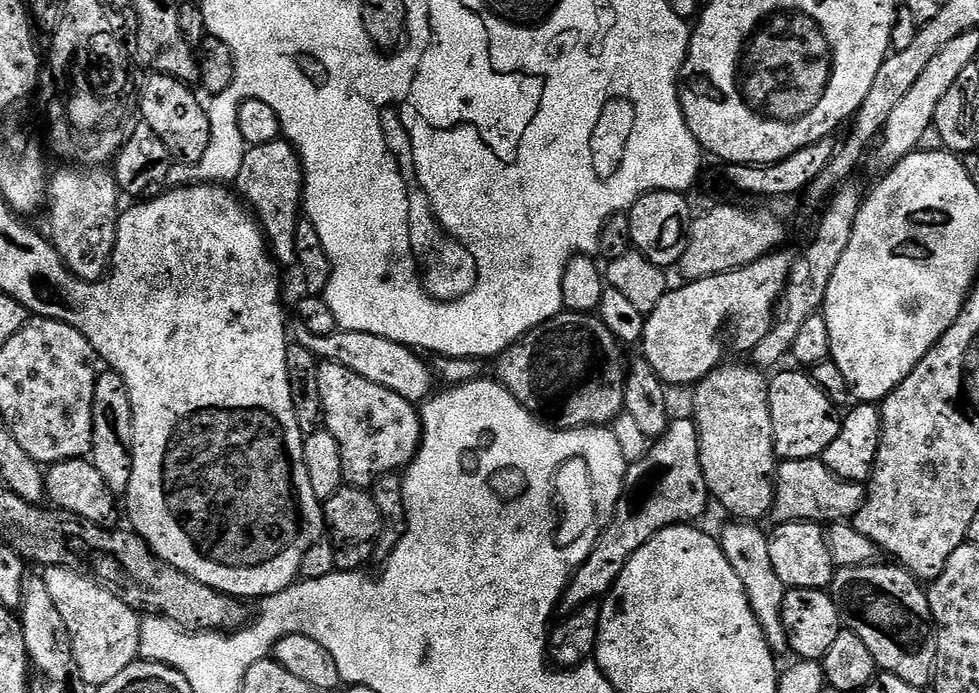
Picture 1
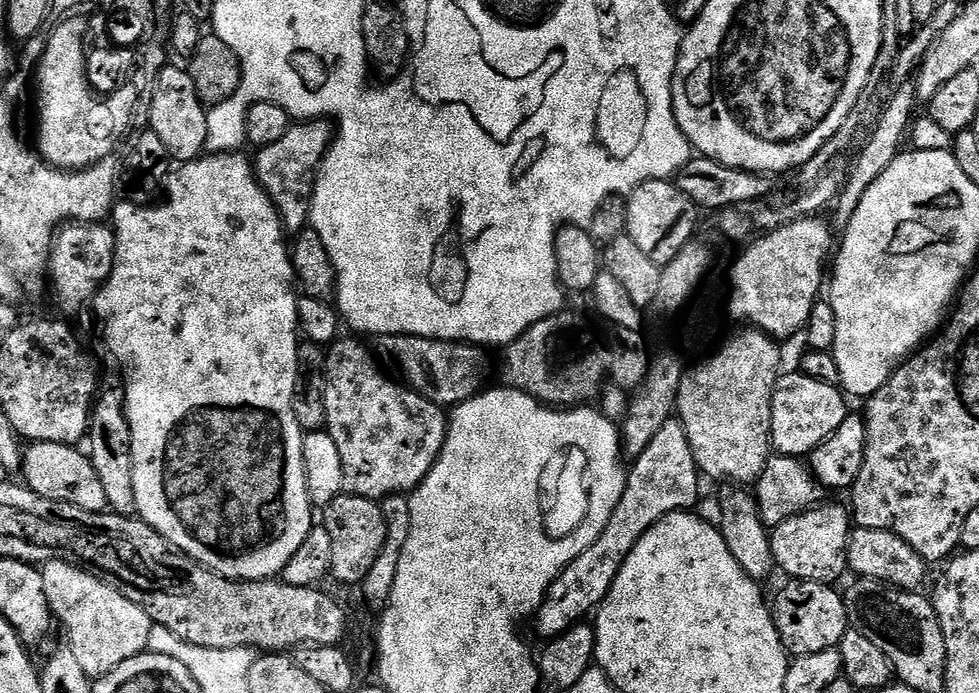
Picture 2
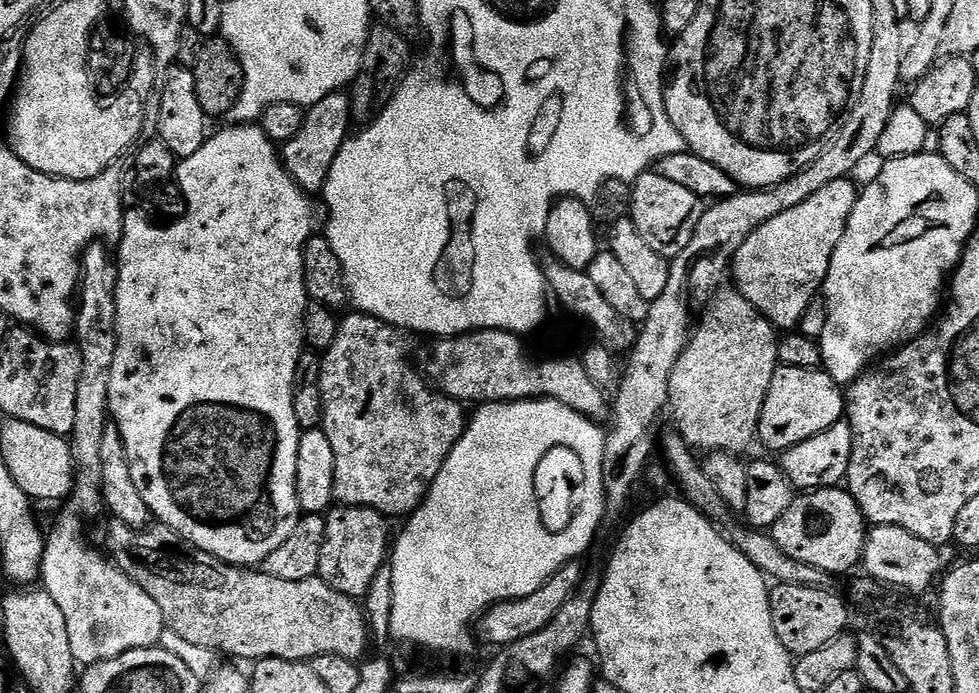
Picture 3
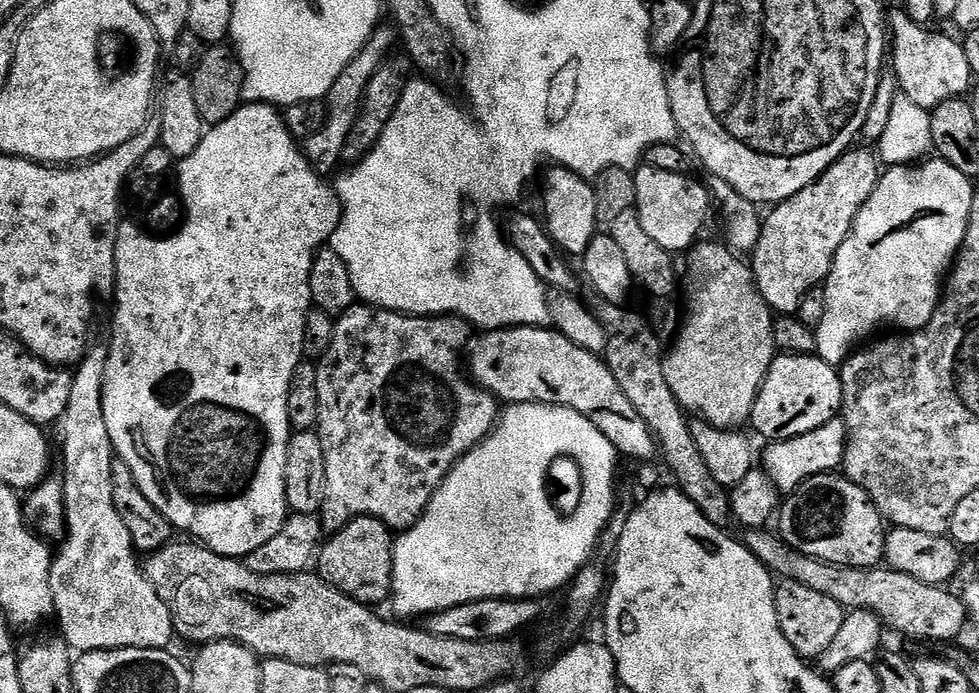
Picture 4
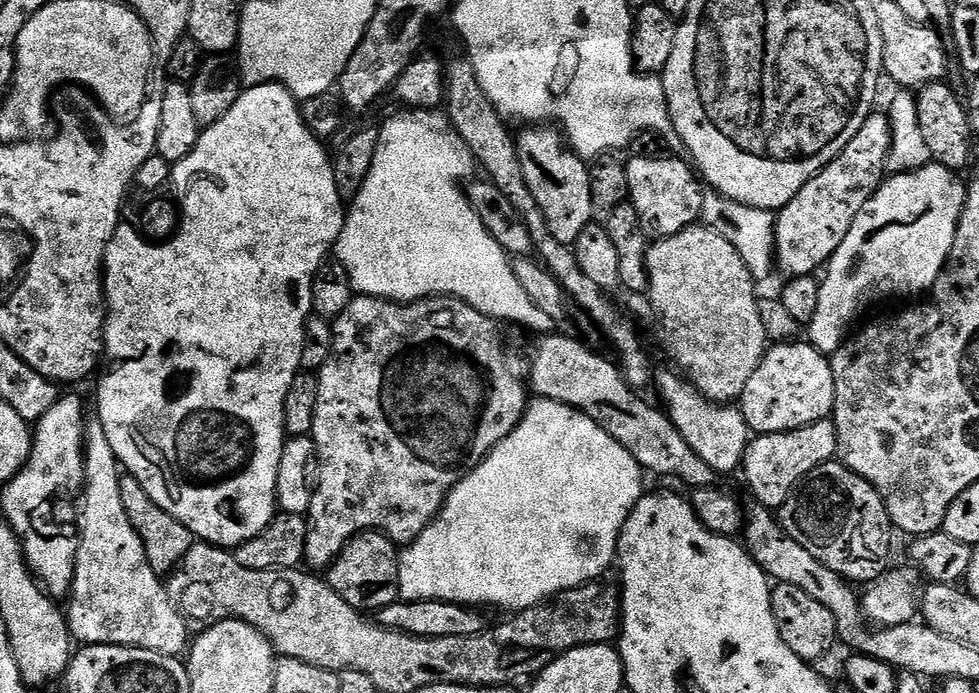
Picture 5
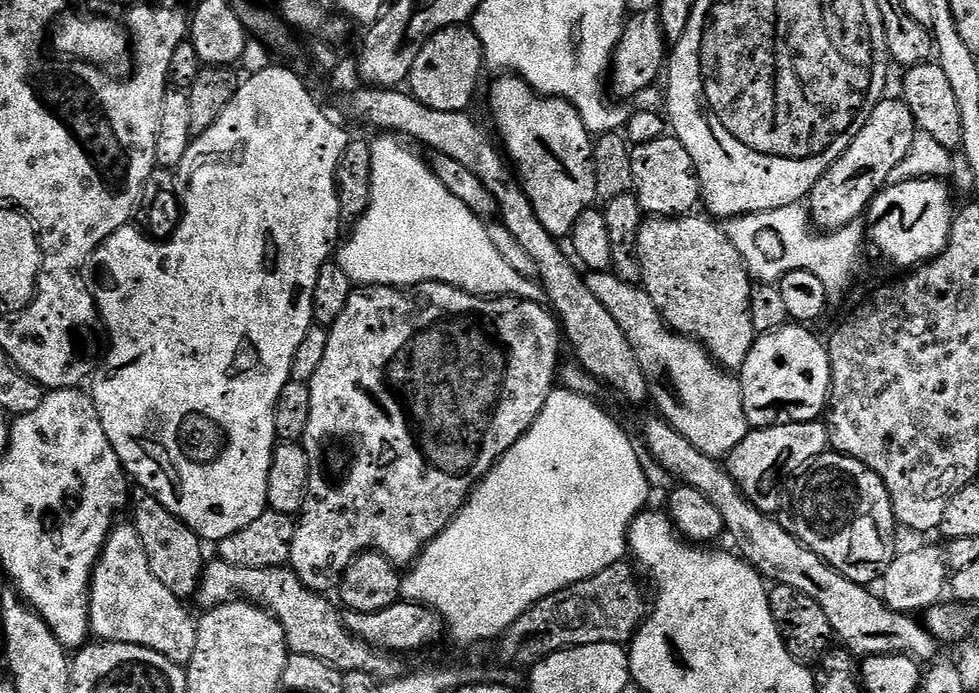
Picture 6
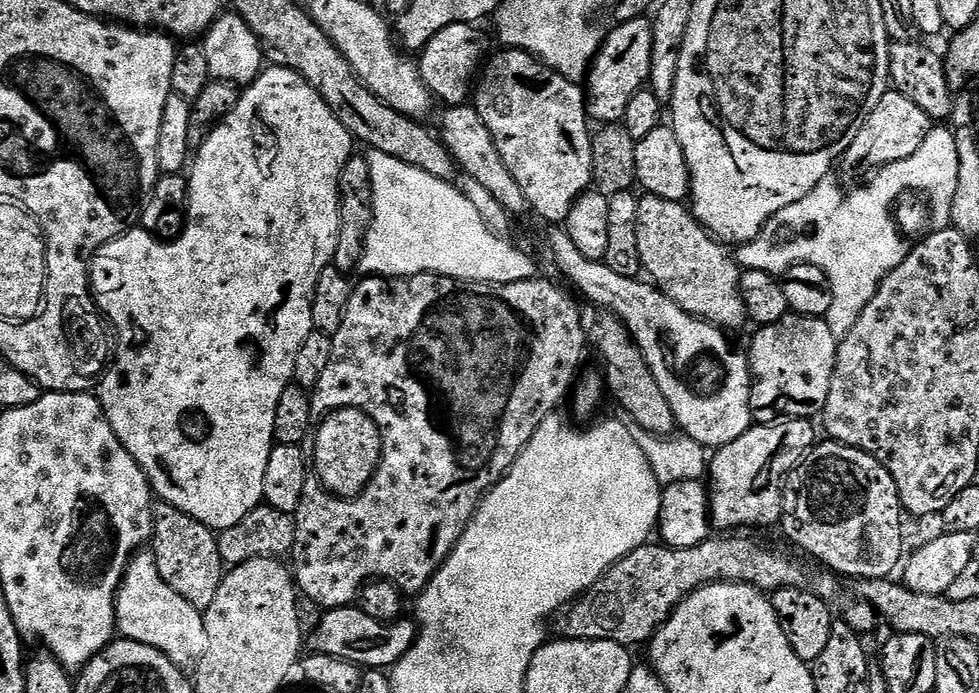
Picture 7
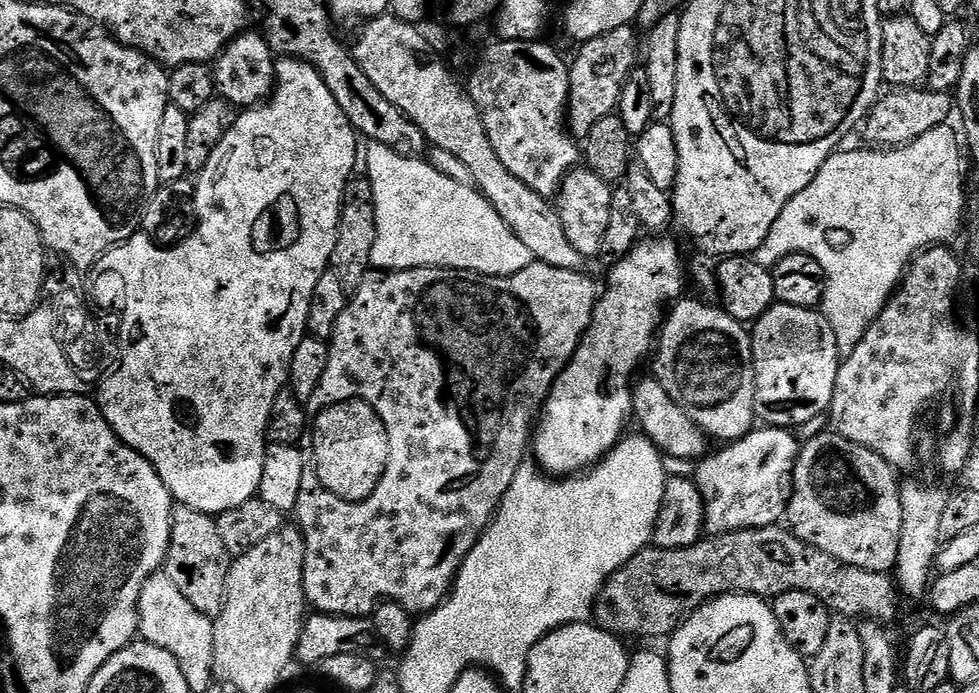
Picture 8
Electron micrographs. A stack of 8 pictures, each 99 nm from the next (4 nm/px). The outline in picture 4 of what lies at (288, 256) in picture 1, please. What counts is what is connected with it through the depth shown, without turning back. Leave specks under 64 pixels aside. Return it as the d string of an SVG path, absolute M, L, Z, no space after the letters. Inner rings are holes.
M378 27L369 37L363 51L348 63L346 70L342 70L342 74L338 74L338 82L334 82L334 86L326 97L327 116L324 127L303 141L304 155L307 156L313 168L321 174L329 174L328 172L335 170L336 164L341 163L342 146L346 146L346 134L350 134L356 116L360 112L360 101L364 99L366 86L370 82L370 78L374 78L374 74L380 69L389 53L393 51L394 32L391 27L388 28Z

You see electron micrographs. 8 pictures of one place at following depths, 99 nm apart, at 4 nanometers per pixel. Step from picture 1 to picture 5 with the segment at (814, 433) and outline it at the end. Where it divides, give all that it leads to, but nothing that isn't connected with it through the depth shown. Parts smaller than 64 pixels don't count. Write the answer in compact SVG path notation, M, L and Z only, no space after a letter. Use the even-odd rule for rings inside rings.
M807 342L773 343L764 353L758 370L750 374L750 382L746 382L746 390L738 401L749 429L765 436L827 420L833 406L834 374L829 357Z

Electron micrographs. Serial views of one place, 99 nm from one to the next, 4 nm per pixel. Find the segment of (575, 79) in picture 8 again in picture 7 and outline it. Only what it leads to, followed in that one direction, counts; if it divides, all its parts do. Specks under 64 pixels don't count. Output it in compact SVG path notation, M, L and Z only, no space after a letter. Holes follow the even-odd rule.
M634 18L625 24L616 24L613 29L600 43L583 85L588 115L595 123L597 120L600 126L623 121L626 106L630 106L630 98L634 98L634 94L638 94L648 84L650 54L654 50L651 19Z

